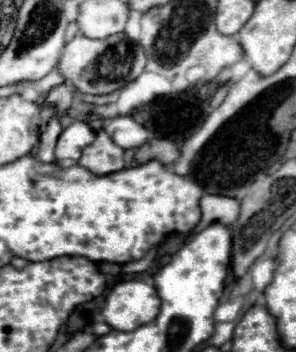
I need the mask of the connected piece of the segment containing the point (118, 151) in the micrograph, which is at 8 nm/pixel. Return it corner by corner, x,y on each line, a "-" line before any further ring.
100,130
96,134
96,140
88,148
84,148
78,164
100,176
112,174
124,168
124,150
112,142
108,132

